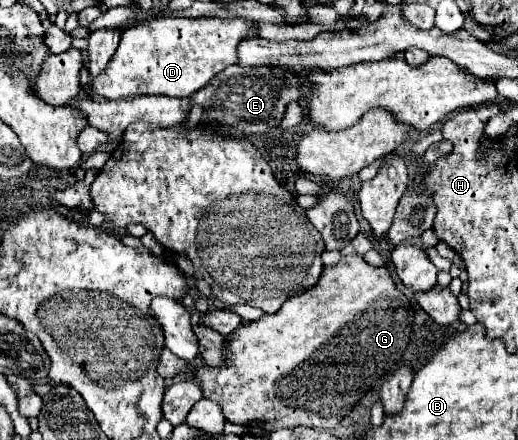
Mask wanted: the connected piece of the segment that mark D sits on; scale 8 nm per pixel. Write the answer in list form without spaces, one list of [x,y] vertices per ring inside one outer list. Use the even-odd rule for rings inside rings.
[[[157,17],[147,23],[127,27],[121,33],[121,43],[107,63],[105,71],[91,79],[91,91],[103,99],[133,99],[139,95],[167,95],[189,97],[211,77],[221,73],[227,65],[237,63],[237,43],[243,37],[255,37],[257,25],[245,19],[183,19],[183,17]]]

